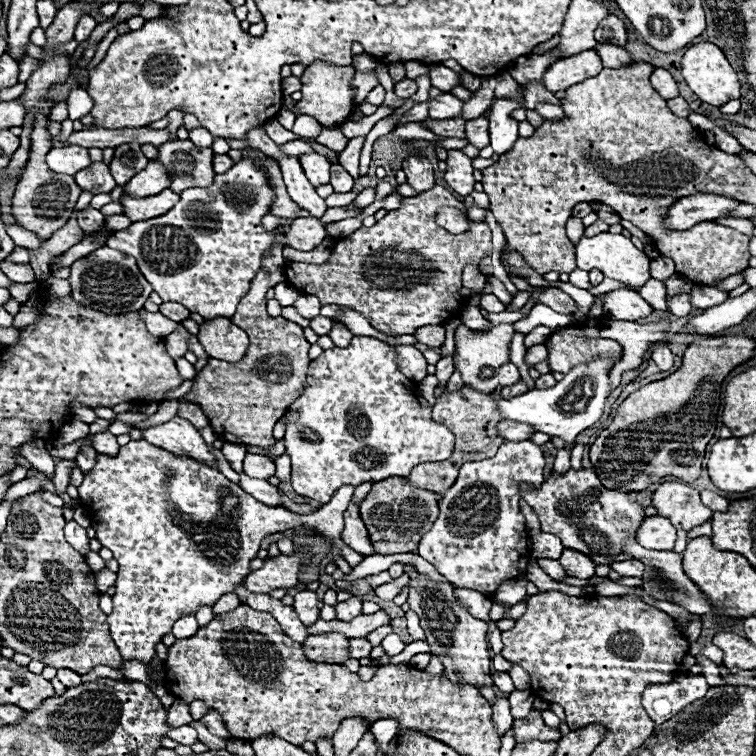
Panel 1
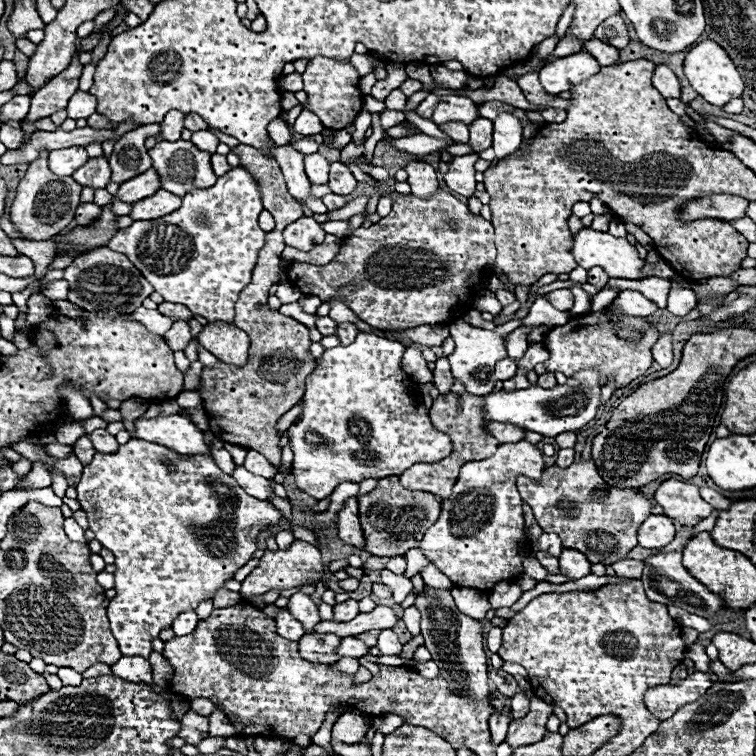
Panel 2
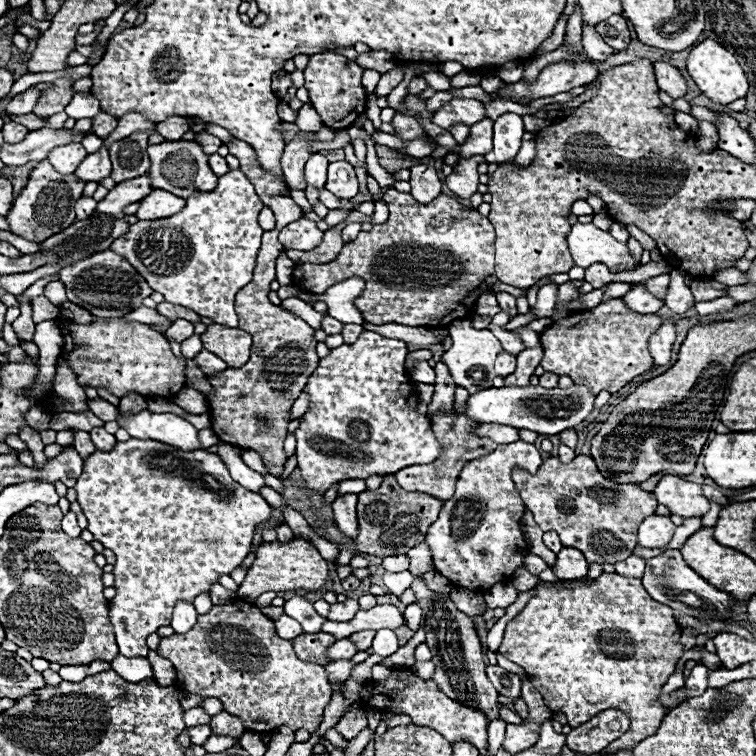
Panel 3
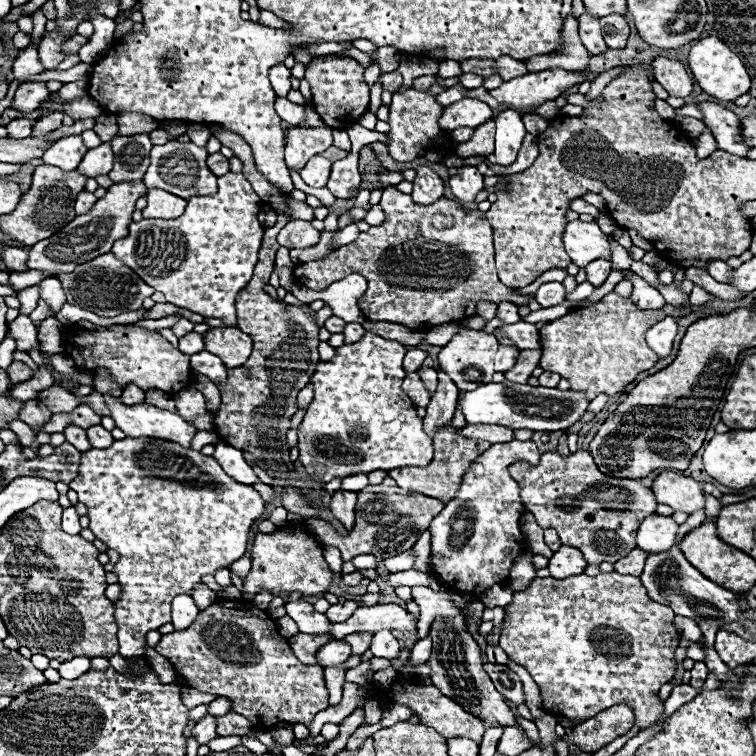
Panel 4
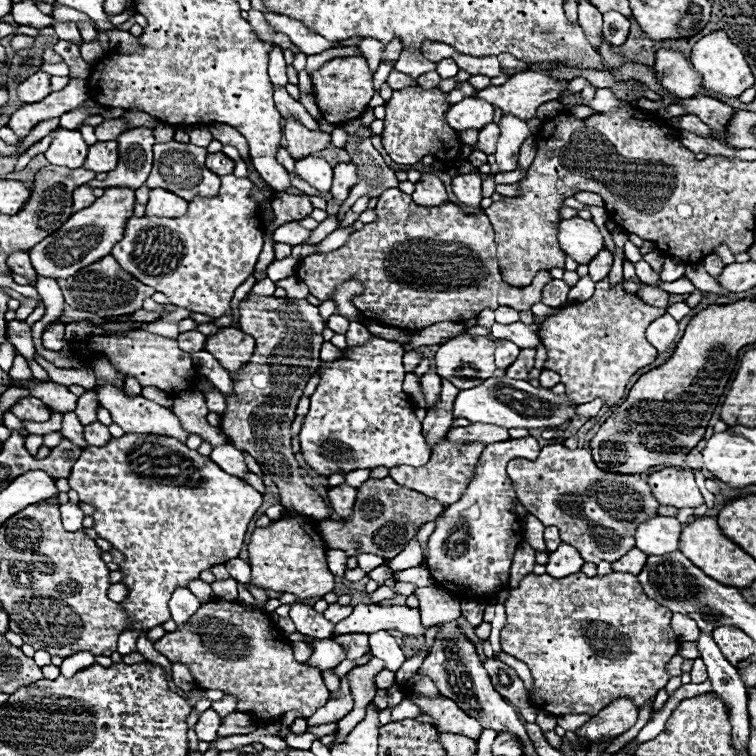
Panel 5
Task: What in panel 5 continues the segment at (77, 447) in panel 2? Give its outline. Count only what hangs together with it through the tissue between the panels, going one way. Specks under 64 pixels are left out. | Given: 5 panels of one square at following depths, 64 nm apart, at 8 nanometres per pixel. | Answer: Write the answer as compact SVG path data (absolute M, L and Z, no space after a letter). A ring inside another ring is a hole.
M64 412L64 414L62 414L62 428L60 428L60 432L62 432L64 436L72 438L72 442L76 442L80 448L86 444L86 442L84 442L84 436L80 434L82 428L84 428L84 426L80 424L80 420L78 420L78 416L76 416L74 412Z

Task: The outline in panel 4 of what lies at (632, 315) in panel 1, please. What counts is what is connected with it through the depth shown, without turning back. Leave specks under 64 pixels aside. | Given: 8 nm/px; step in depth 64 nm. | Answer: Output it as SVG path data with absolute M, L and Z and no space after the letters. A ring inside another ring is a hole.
M630 270L626 272L626 276L634 284L634 294L630 298L632 298L632 302L636 302L636 306L640 306L642 310L660 310L666 304L664 296L656 288L652 288L648 282L644 282L640 276L636 276Z

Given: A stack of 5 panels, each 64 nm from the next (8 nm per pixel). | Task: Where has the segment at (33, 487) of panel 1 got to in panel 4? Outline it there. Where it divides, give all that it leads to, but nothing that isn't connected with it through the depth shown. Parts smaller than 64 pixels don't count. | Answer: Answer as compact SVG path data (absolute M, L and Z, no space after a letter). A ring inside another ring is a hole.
M19 419L13 420L9 425L10 430L19 437L22 446L32 446L37 457L40 457L38 454L40 446L35 443L36 434L33 432L32 428Z

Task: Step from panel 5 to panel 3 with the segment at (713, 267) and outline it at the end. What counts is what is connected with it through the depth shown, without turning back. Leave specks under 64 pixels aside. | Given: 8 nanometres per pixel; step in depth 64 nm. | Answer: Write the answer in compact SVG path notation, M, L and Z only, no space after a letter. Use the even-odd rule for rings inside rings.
M718 268L712 276L714 280L726 284L726 286L736 286L736 284L744 284L744 274L736 268Z

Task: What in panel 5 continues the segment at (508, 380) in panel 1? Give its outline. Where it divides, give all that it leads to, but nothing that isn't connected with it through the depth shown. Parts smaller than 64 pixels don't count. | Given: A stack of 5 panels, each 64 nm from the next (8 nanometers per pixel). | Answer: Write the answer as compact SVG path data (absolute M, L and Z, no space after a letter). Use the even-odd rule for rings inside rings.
M494 338L494 342L496 342L496 366L508 368L516 360L520 348L514 342L508 342L508 340L496 340Z

